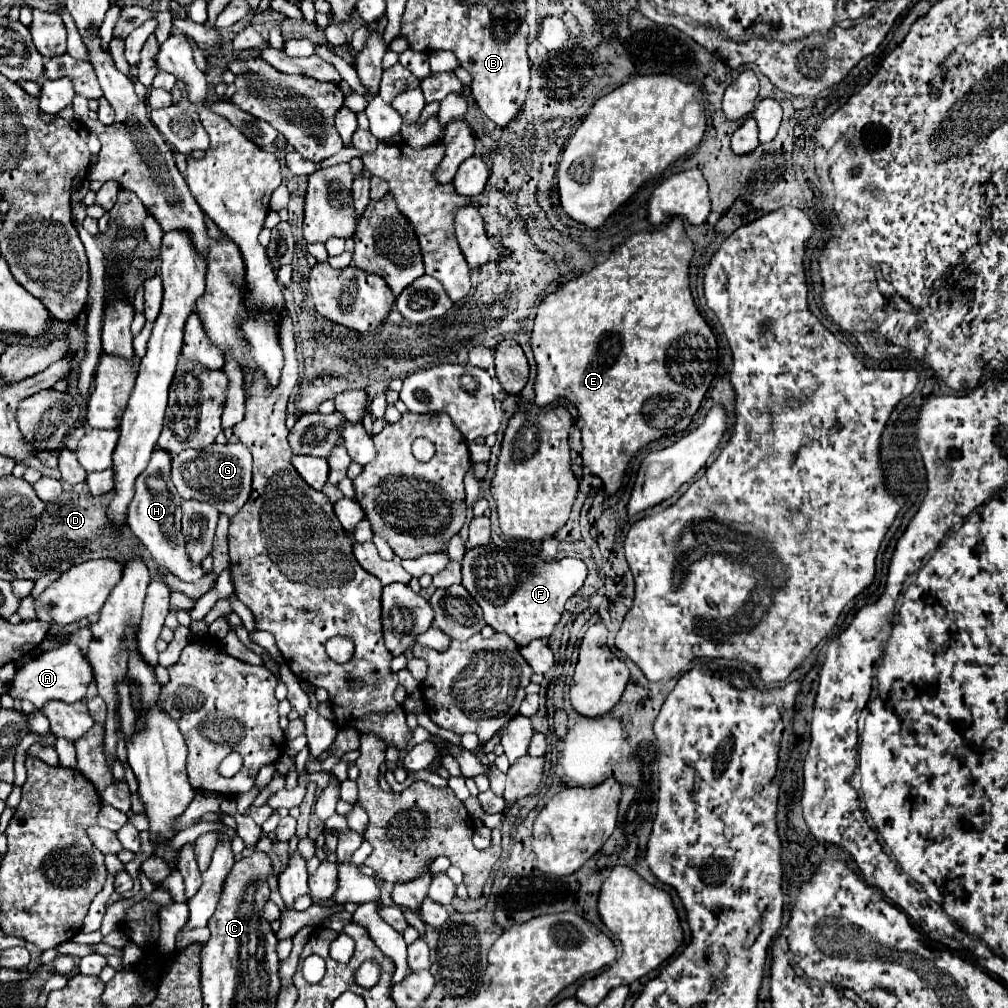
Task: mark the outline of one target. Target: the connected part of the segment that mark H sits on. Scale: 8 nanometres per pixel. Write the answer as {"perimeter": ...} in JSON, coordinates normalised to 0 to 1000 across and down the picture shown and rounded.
{"perimeter":[[[154,445],[146,465],[136,473],[134,493],[126,507],[126,521],[134,529],[134,533],[146,543],[148,553],[154,561],[164,563],[168,568],[178,572],[180,576],[193,578],[205,570],[199,561],[189,559],[189,553],[184,545],[184,535],[180,527],[180,493],[170,477],[170,449],[162,445]]]}

